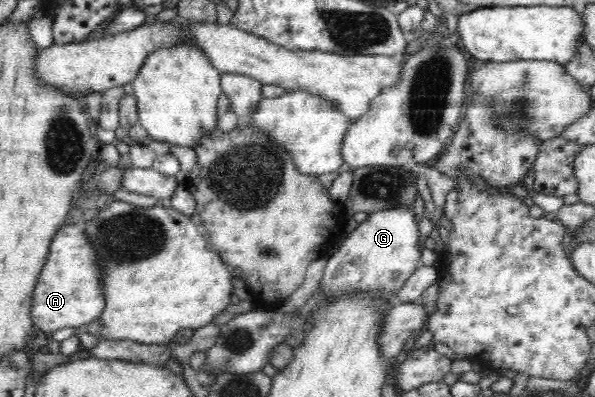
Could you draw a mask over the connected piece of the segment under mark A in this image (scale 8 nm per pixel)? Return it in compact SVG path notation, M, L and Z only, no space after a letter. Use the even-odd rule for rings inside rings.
M79 223L74 225L63 224L57 230L49 246L48 259L41 269L37 288L32 292L32 323L44 333L54 333L56 330L67 327L77 327L90 323L102 315L105 308L105 299L102 293L102 270L97 264L97 254Z

